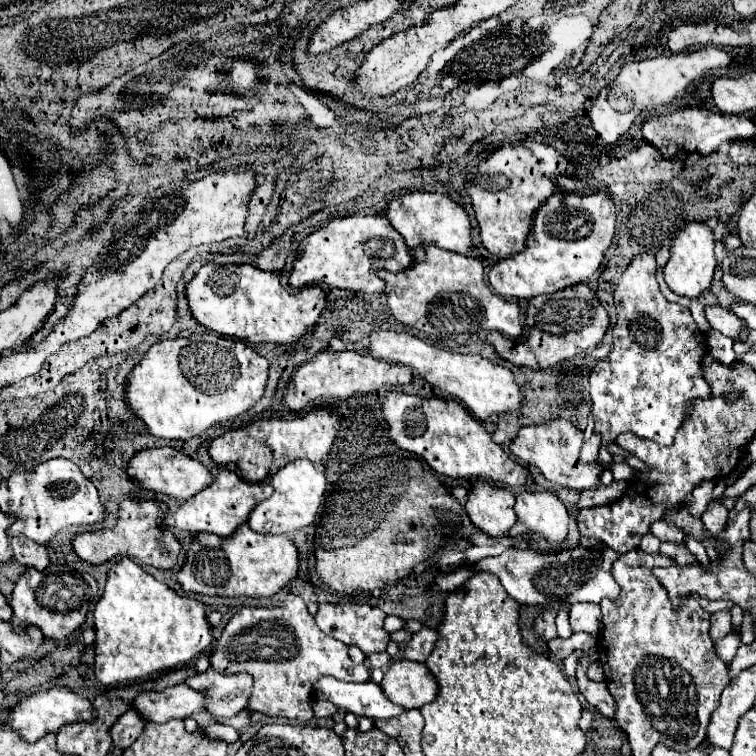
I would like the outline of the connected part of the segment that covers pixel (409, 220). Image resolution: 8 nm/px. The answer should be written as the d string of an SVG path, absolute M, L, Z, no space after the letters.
M412 192L412 194L398 196L390 202L386 218L402 234L416 262L426 258L426 246L430 246L430 242L436 244L438 248L466 254L466 256L472 252L470 216L466 214L466 210L460 204L456 204L448 196L432 194L432 192Z

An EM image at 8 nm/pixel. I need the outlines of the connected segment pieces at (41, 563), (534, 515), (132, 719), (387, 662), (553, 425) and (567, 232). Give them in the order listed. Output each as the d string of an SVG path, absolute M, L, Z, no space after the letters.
M24 536L10 538L10 544L12 544L12 550L14 550L14 558L20 564L32 566L32 568L36 568L40 572L50 564L50 556L48 556L46 546L40 546L34 540L28 540Z
M518 492L518 520L534 534L542 536L552 548L560 548L568 538L570 516L566 506L552 492Z
M128 710L126 714L122 714L116 724L110 728L110 734L112 734L112 740L114 740L114 746L116 748L128 748L142 732L144 732L144 726L148 722L142 718L140 712L136 710Z
M386 651L370 654L368 658L371 666L378 666L383 670L383 672L386 672L391 666L392 658Z
M550 420L550 422L536 424L536 426L524 426L518 432L518 436L514 438L514 442L510 444L510 452L516 458L540 468L540 472L552 484L582 492L582 490L598 488L600 486L600 474L604 470L598 464L578 462L578 452L580 452L582 442L584 440L582 440L582 430L580 428L576 428L574 424L570 424L566 420Z
M552 194L534 216L534 234L530 232L524 252L498 260L488 280L498 296L506 300L530 300L540 294L554 294L574 284L588 284L598 272L606 250L616 232L614 200L608 194Z

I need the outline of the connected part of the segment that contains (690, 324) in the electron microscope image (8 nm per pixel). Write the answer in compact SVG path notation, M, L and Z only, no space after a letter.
M638 254L632 260L616 286L614 302L618 314L614 326L614 350L590 372L592 416L596 422L594 432L601 438L598 463L602 466L612 462L612 454L607 448L622 432L632 432L638 438L648 438L662 446L672 446L676 432L682 428L688 412L696 406L696 400L712 396L710 384L704 378L704 356L708 350L706 336L698 330L688 308L672 304L662 296L656 282L656 260L652 254Z

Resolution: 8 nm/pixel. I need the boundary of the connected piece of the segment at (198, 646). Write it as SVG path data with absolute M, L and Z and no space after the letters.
M122 558L108 570L108 582L102 598L94 608L94 630L96 630L96 680L106 686L128 686L144 680L152 674L162 674L178 664L186 664L202 654L212 644L212 624L206 618L206 604L196 598L176 594L164 582L146 574L138 564Z

